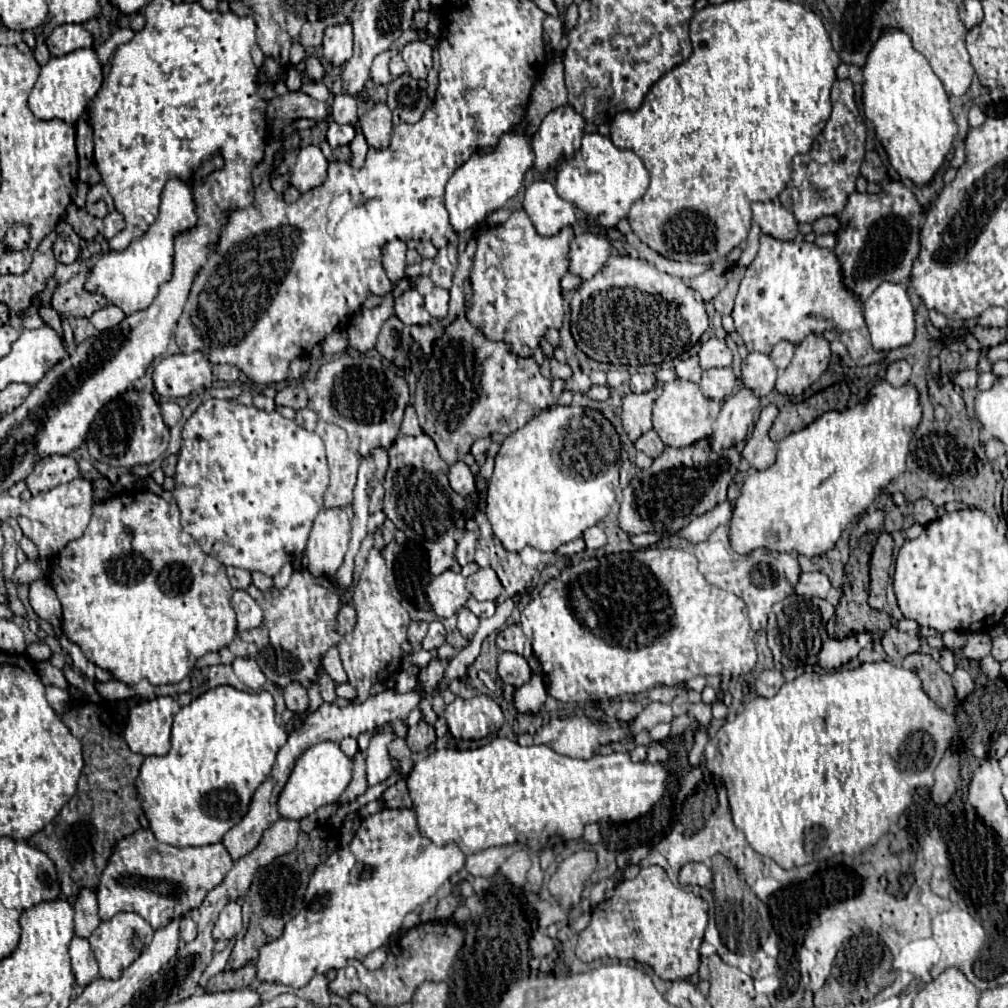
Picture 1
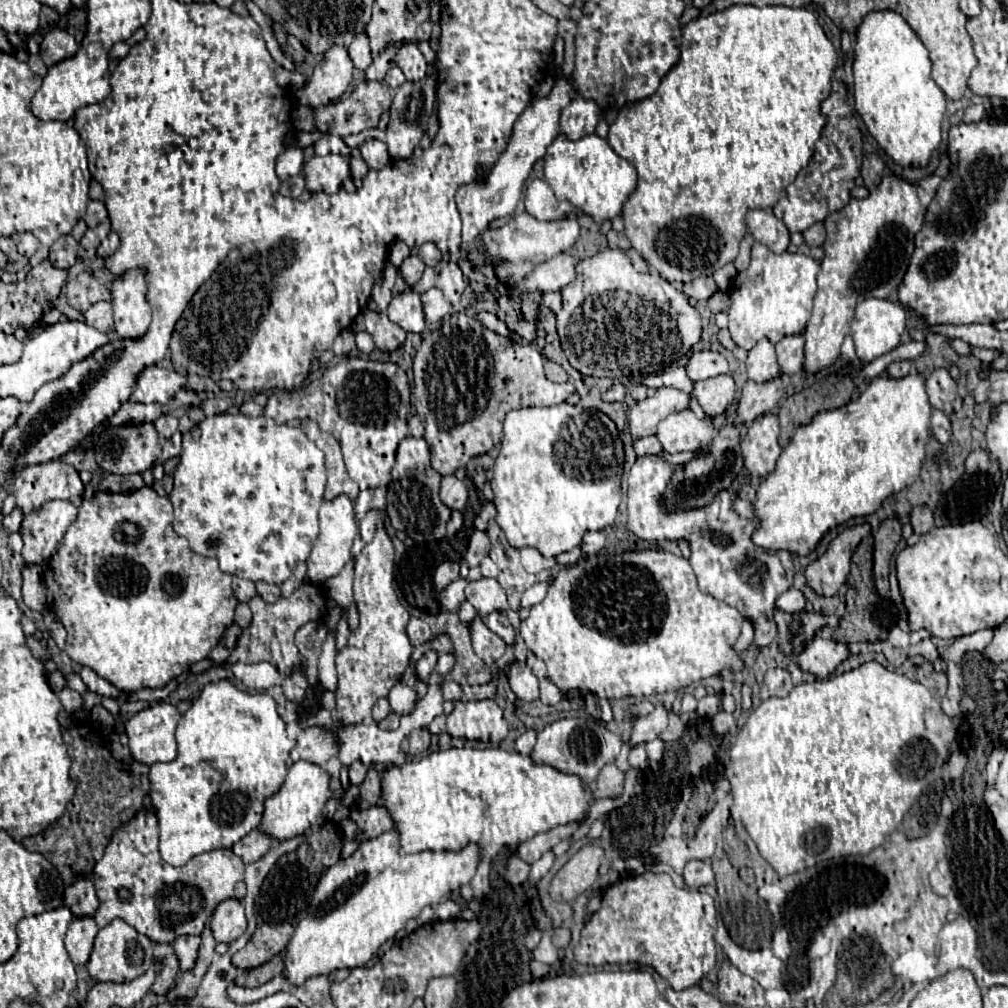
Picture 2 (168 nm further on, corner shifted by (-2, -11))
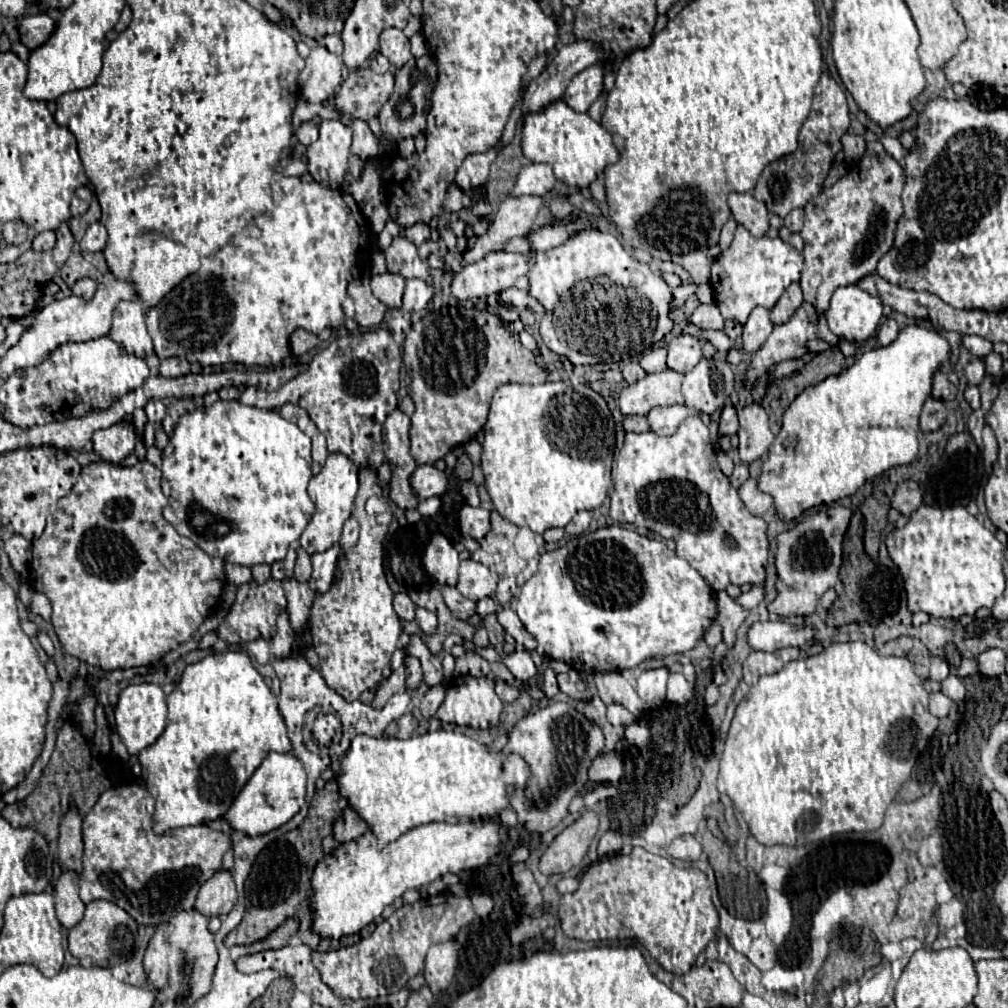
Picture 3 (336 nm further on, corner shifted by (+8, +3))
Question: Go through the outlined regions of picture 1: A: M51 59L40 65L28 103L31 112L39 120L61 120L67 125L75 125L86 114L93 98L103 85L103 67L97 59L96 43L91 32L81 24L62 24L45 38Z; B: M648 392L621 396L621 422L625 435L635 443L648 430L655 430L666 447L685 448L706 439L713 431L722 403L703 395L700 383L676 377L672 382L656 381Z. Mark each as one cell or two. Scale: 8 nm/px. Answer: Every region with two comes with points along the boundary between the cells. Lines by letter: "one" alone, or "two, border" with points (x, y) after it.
A: two, border (94, 48), (81, 47), (64, 55), (51, 57)
B: two, border (662, 383), (661, 390), (651, 405), (652, 429)

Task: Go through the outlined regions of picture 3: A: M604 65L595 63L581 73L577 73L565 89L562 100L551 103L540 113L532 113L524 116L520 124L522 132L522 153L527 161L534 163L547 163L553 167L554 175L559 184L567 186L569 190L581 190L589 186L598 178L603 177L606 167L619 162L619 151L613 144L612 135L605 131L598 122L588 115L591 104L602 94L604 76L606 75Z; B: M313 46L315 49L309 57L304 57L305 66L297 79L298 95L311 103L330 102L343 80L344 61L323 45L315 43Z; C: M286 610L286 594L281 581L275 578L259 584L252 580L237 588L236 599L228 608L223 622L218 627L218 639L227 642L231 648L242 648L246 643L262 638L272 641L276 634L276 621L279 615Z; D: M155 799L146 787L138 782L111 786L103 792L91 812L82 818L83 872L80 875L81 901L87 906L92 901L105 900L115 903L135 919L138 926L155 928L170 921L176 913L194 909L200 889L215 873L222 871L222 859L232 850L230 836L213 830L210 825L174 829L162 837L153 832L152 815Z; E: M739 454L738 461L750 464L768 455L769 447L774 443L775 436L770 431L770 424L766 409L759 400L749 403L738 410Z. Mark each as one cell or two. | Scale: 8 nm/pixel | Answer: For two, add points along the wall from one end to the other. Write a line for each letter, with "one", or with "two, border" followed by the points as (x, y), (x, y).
A: two, border (562, 99), (577, 112), (587, 113)
B: one
C: one
D: one
E: one

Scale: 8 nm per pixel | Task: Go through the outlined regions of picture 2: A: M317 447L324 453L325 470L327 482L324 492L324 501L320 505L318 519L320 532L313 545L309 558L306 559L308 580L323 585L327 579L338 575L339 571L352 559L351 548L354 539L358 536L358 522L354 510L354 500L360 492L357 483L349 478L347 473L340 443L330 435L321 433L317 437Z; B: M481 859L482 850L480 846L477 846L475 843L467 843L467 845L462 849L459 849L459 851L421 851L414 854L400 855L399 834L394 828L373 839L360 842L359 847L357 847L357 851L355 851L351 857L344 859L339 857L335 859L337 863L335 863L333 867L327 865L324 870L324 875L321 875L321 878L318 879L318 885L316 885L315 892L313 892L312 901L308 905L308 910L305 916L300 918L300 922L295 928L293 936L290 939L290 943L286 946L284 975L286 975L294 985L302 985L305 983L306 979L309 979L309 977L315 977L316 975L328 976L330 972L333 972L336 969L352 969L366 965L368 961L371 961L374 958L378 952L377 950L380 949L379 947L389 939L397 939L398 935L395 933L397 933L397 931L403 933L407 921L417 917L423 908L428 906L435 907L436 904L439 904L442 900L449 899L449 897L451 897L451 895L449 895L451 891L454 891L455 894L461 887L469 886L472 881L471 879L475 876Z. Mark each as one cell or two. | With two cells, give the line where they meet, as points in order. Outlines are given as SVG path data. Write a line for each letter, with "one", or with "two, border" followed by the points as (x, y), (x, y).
A: two, border (324, 500), (333, 498), (341, 493), (346, 494), (353, 500)
B: one

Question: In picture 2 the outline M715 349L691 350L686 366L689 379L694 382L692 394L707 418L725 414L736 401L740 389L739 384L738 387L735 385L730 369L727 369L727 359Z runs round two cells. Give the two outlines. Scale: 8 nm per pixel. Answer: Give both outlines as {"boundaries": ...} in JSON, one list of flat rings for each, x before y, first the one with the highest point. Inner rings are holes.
{"boundaries":[[[715,349,691,350,691,357,686,366,687,375,691,381,703,381,717,377,717,375,730,373,730,369,727,369,727,359,721,353,717,353]],[[732,373,717,375,710,379,694,382,692,394,699,402,707,418,725,414,727,408,736,401,740,385,735,385]]]}

